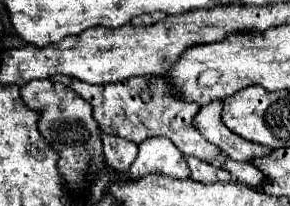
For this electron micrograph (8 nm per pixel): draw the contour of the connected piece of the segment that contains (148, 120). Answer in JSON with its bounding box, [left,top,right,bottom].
[50,76,266,188]

